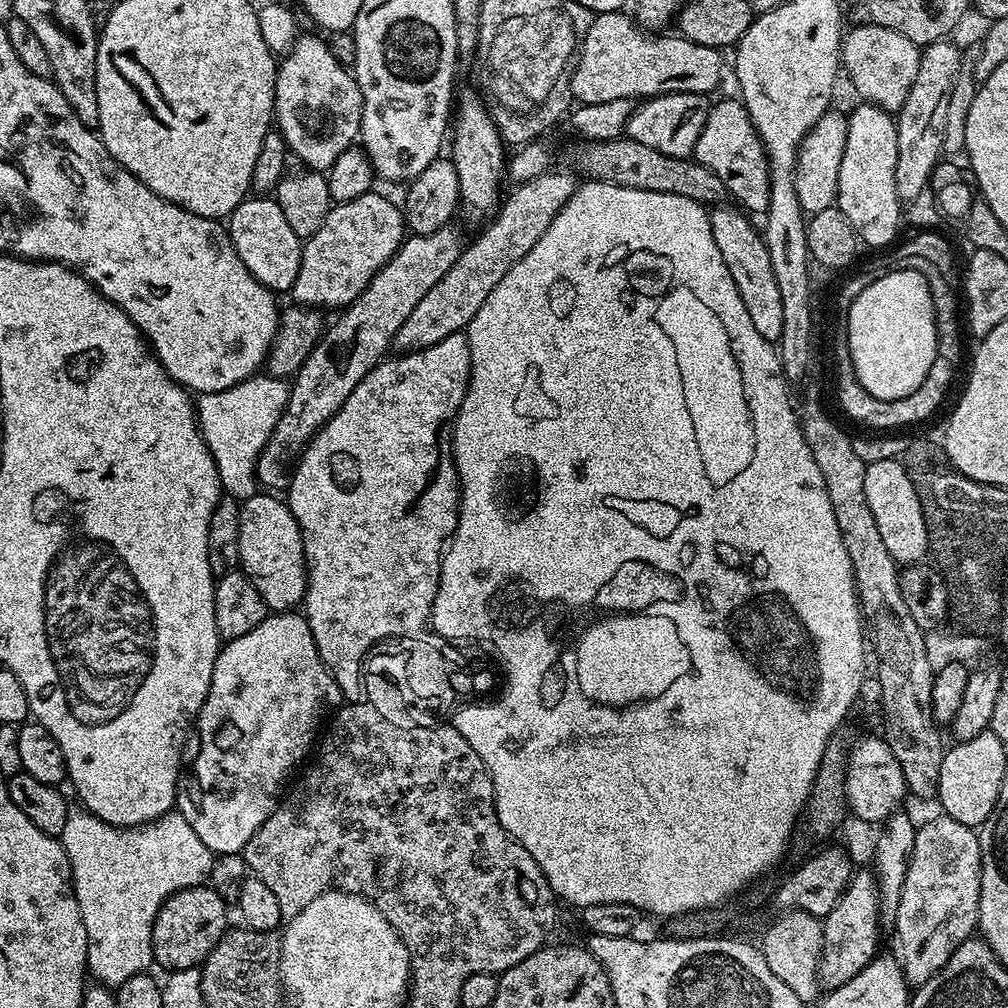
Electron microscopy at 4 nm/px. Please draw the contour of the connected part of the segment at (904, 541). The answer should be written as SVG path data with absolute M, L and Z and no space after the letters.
M898 459L876 461L864 470L866 478L866 503L874 513L874 522L882 533L882 542L892 548L892 553L903 560L916 559L924 548L922 502L914 490L914 482Z

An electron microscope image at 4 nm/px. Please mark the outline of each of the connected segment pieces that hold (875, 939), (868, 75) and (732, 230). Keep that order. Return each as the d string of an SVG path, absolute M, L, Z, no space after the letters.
M857 871L846 886L842 898L838 898L834 910L830 910L830 914L823 917L822 923L824 925L824 949L820 955L820 986L821 989L831 990L850 982L850 978L854 978L854 974L862 971L878 955L876 947L880 944L882 925L880 922L880 895L875 875L871 871Z
M856 24L853 32L843 37L842 40L842 68L852 79L856 92L861 101L877 104L886 112L899 113L900 107L906 102L906 94L910 94L910 86L914 86L914 74L918 74L918 62L921 49L910 38L898 34L898 30L886 30L886 26L873 24Z
M728 207L711 209L714 242L722 253L722 262L726 262L726 270L730 270L730 278L734 278L734 286L738 286L738 294L742 294L742 306L746 306L746 314L750 314L754 330L758 330L762 338L779 341L782 334L782 297L778 290L778 278L774 278L774 266L770 266L768 248L764 245L763 235L752 229L751 222L747 220L749 217L735 207Z

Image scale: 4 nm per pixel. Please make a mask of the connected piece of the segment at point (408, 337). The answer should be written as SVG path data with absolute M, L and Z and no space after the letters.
M555 170L543 172L538 178L530 178L530 182L525 184L515 185L511 189L513 192L503 197L496 215L491 217L487 225L489 228L469 248L467 245L461 251L458 262L454 262L454 266L450 266L450 270L446 270L446 274L442 274L442 278L434 282L430 290L426 290L426 298L422 298L422 302L414 306L414 310L406 317L406 322L402 322L402 330L398 330L398 334L392 339L392 348L400 354L417 352L419 348L434 346L434 342L442 342L442 338L450 334L464 332L468 323L474 318L474 314L478 314L482 302L486 302L490 290L494 290L494 286L498 286L498 282L506 278L506 270L510 270L510 266L514 266L519 260L526 258L526 254L530 254L530 246L534 246L534 242L538 242L538 238L546 234L546 226L550 226L558 210L566 206L568 199L576 193L577 187L578 180L575 180L570 173L555 172Z

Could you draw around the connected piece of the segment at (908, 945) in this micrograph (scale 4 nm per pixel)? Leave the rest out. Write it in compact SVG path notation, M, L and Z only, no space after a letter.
M937 814L933 820L922 823L916 829L912 854L908 857L906 882L902 882L902 894L898 898L896 949L894 955L910 986L930 982L946 962L950 954L962 942L973 939L980 918L980 838L971 827L962 825L945 814Z

